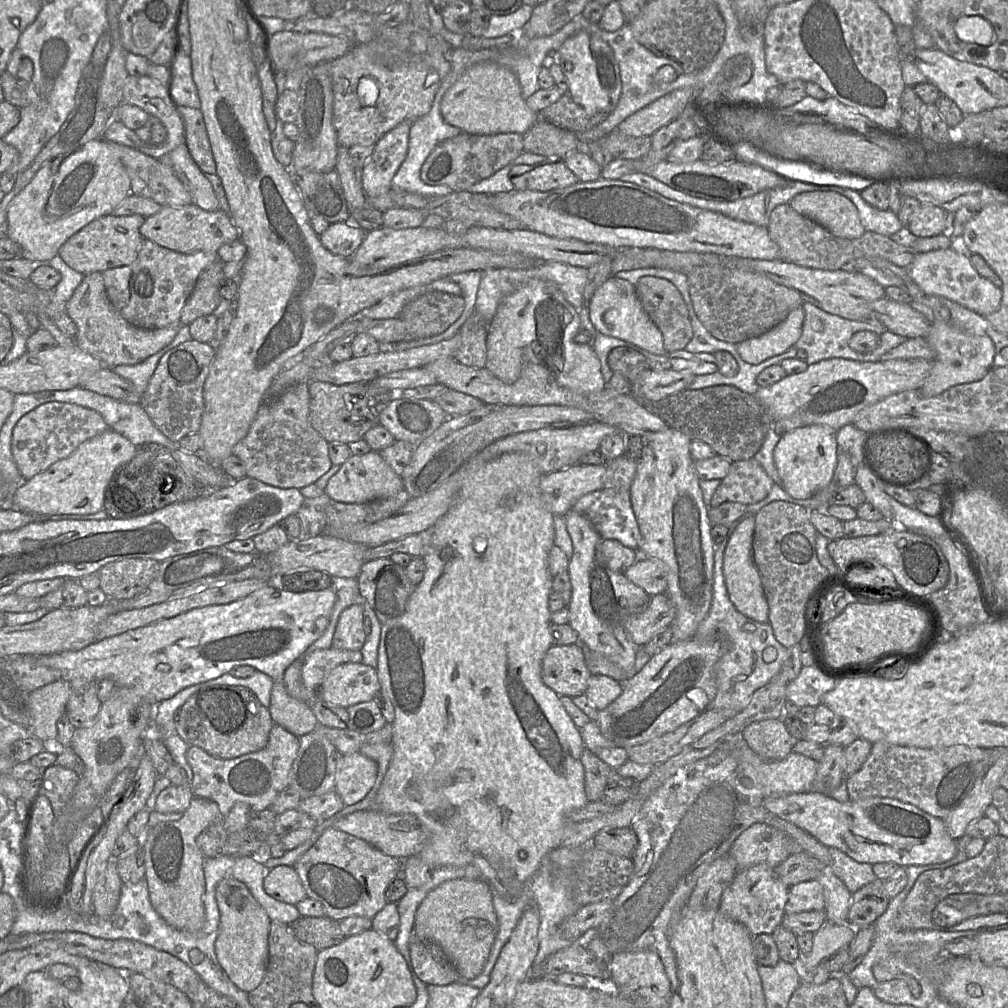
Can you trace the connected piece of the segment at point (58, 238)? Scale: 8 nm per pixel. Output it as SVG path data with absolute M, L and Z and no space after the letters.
M102 138L86 143L79 150L44 164L32 181L16 196L8 207L7 238L17 242L23 250L22 257L36 264L48 263L58 254L59 248L75 233L91 221L110 215L119 203L131 192L130 177Z

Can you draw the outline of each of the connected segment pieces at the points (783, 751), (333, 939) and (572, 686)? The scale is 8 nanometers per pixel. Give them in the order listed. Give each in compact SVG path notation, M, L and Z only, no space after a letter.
M781 718L752 722L740 734L750 749L767 761L785 758L796 742Z
M301 916L290 927L300 941L312 945L318 951L338 945L346 938L340 921L327 916Z
M581 643L552 645L543 657L541 679L558 696L574 698L584 694L590 675Z

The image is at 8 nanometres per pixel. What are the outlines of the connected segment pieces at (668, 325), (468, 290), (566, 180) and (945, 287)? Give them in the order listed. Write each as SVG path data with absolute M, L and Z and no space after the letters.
M643 276L635 284L635 290L645 312L662 333L665 351L669 354L683 350L693 337L693 329L687 306L677 287L664 278Z
M475 270L468 272L461 272L454 275L450 275L450 279L457 283L462 290L462 297L465 300L465 308L459 319L452 324L443 333L428 337L420 338L411 341L400 341L396 343L381 344L381 350L392 350L392 349L413 349L417 347L433 345L442 342L453 335L457 334L466 322L466 320L475 313L475 304L477 299L477 293L479 284L483 275L483 271Z
M545 159L533 170L511 177L515 190L547 192L572 186L579 182L563 159Z
M959 245L944 250L917 253L906 270L927 294L944 296L983 316L994 313L1000 307L1002 288L981 276L972 265L969 254Z

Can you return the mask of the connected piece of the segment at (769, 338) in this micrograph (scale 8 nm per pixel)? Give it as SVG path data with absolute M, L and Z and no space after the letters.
M802 306L791 311L778 325L764 334L736 344L740 357L752 365L786 352L802 334L805 313Z

